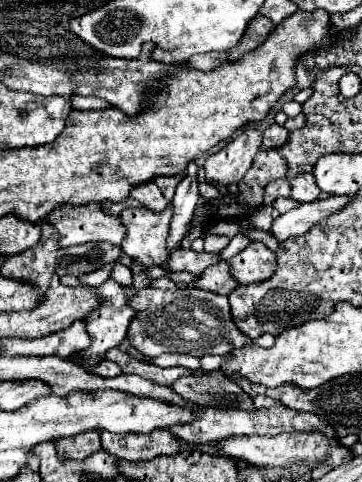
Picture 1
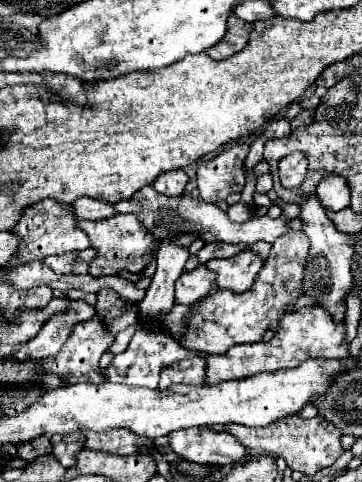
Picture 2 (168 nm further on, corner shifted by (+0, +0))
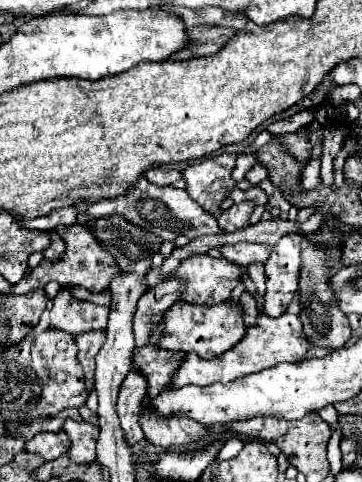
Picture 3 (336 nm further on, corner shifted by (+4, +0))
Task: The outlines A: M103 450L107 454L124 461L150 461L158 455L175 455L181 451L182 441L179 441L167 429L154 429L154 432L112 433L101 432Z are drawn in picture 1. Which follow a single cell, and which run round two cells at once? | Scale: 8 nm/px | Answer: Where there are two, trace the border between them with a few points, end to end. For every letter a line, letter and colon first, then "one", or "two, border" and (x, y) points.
A: one

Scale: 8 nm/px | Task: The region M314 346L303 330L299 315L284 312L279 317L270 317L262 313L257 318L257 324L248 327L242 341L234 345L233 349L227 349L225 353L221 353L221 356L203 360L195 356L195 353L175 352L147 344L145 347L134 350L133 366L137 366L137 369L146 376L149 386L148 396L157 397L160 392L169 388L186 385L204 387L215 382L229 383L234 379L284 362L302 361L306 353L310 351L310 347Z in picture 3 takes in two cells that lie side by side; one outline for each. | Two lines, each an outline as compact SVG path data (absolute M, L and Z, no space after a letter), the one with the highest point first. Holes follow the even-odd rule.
M262 313L257 318L257 324L248 327L246 336L234 345L233 349L227 349L221 356L203 360L195 353L188 353L181 368L174 374L171 388L179 388L186 385L198 385L204 387L212 383L229 383L234 379L245 377L250 373L257 373L263 369L274 367L284 362L302 361L310 347L314 347L313 342L306 336L300 316L296 314L284 314L279 317L270 317Z
M147 344L134 350L133 366L145 374L149 397L157 397L160 392L171 388L174 374L181 368L187 353L175 352Z

